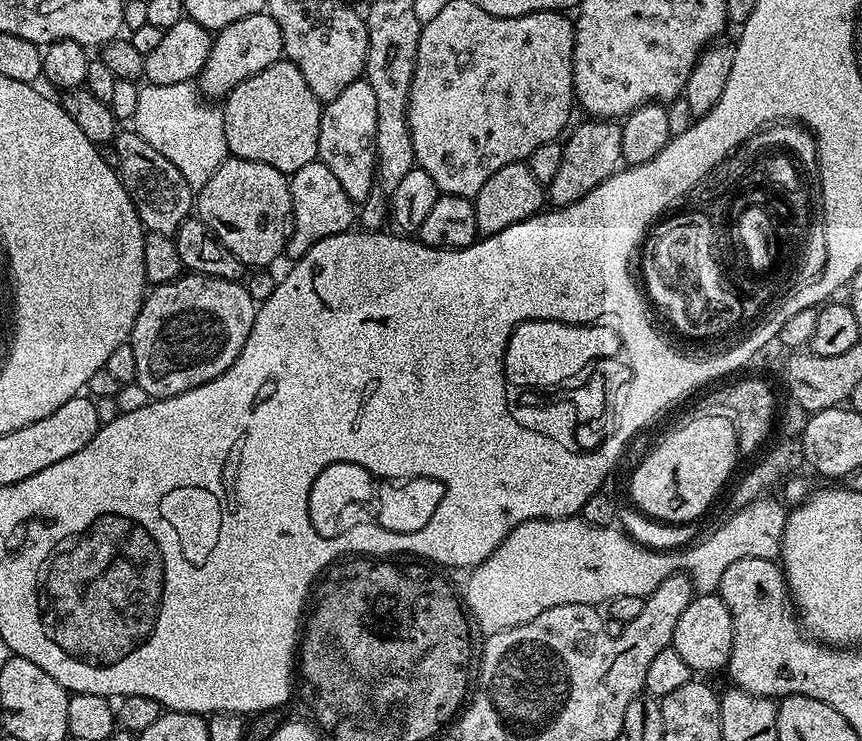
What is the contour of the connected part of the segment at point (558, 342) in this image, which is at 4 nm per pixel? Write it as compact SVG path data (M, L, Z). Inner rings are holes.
M561 320L553 324L528 324L506 346L504 378L516 380L516 384L552 384L552 380L571 378L595 360L619 357L621 352L622 345L612 340L612 332L600 332L593 324L567 324Z

